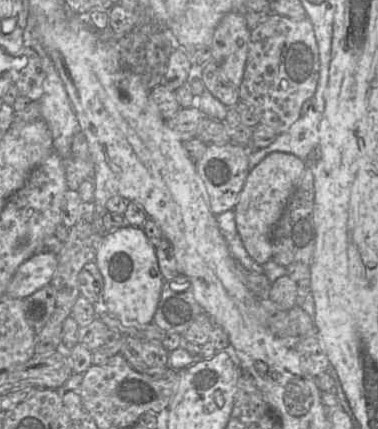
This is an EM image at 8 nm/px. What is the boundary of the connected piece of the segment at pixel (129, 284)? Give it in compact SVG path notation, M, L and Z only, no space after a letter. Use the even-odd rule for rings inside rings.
M127 225L107 233L93 261L103 278L103 308L127 326L150 324L160 299L164 278L160 272L155 247L152 246L140 227Z

